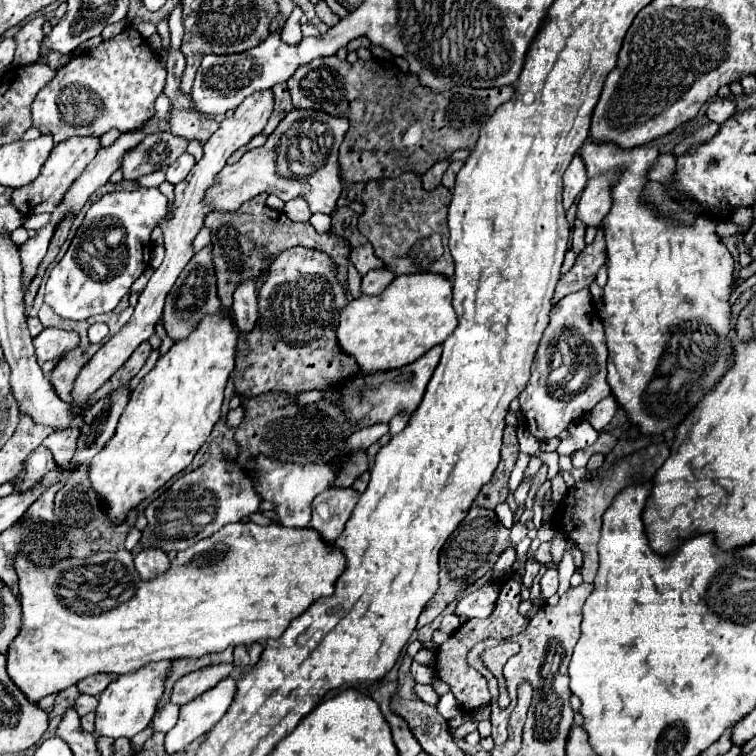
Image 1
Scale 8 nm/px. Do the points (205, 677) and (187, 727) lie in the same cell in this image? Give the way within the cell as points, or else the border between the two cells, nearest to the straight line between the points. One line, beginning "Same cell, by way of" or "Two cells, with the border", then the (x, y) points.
Two cells, with the border (179, 707), (191, 702), (194, 698), (198, 698), (198, 696), (207, 692), (210, 688), (216, 686), (218, 682), (228, 678), (228, 676), (234, 675)

